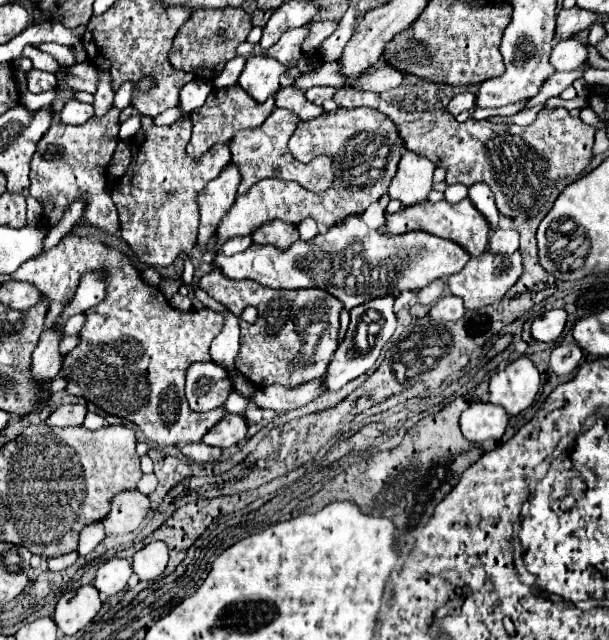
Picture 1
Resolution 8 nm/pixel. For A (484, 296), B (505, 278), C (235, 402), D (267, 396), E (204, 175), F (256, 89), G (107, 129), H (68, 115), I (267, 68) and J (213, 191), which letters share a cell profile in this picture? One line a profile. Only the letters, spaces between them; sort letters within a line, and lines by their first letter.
A B
C
D
E
F I
G
H
J

